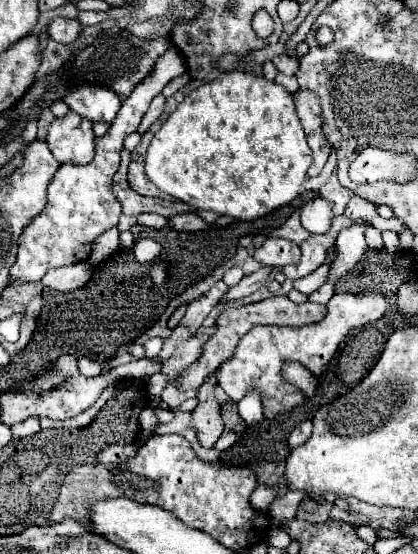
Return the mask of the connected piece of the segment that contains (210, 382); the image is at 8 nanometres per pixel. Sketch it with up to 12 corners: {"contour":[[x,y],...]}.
{"contour":[[214,370],[198,390],[192,412],[200,444],[212,448],[224,430],[214,396]]}

